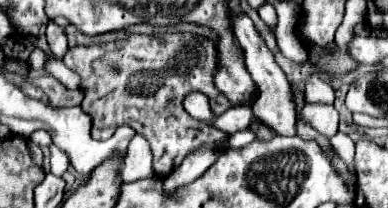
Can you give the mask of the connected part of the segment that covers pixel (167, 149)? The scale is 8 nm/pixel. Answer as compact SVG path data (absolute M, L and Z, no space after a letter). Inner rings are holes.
M182 33L158 37L158 41L160 49L154 53L146 53L146 35L130 35L102 45L76 45L64 55L64 65L82 77L82 109L94 119L92 137L108 139L120 125L134 127L152 147L154 177L166 179L170 171L194 151L194 139L206 127L206 123L184 111L182 99L198 89L210 99L210 107L216 115L232 105L212 83L212 73L216 71L218 61L216 41L212 43L206 37L188 37ZM148 71L160 71L162 75L158 77L164 79L146 79L150 77Z

